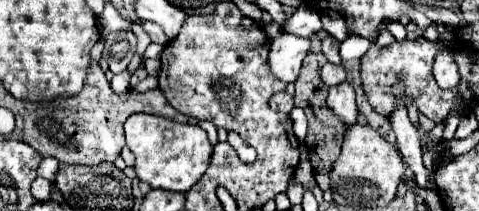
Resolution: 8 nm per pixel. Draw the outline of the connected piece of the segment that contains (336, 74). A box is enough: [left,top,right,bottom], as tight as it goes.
[320,64,346,88]

